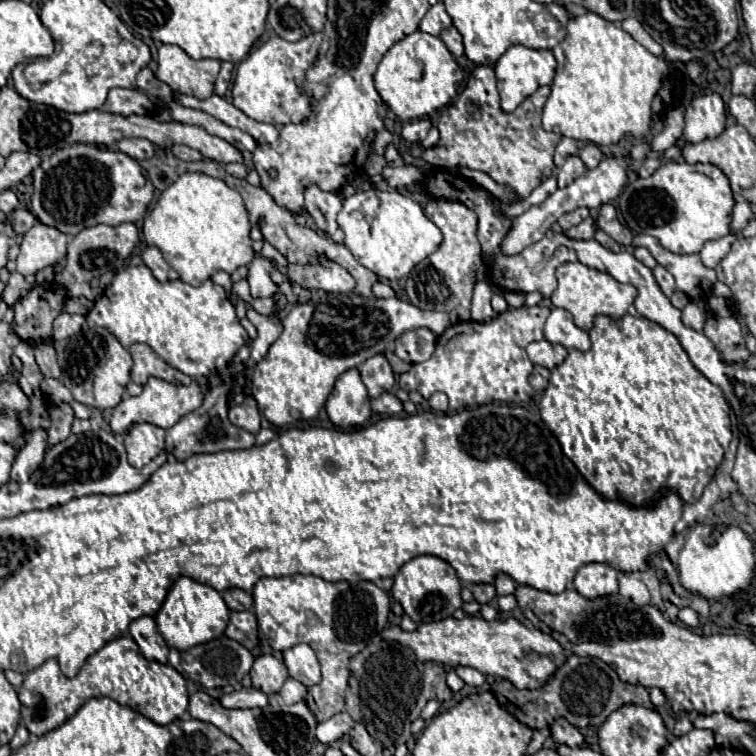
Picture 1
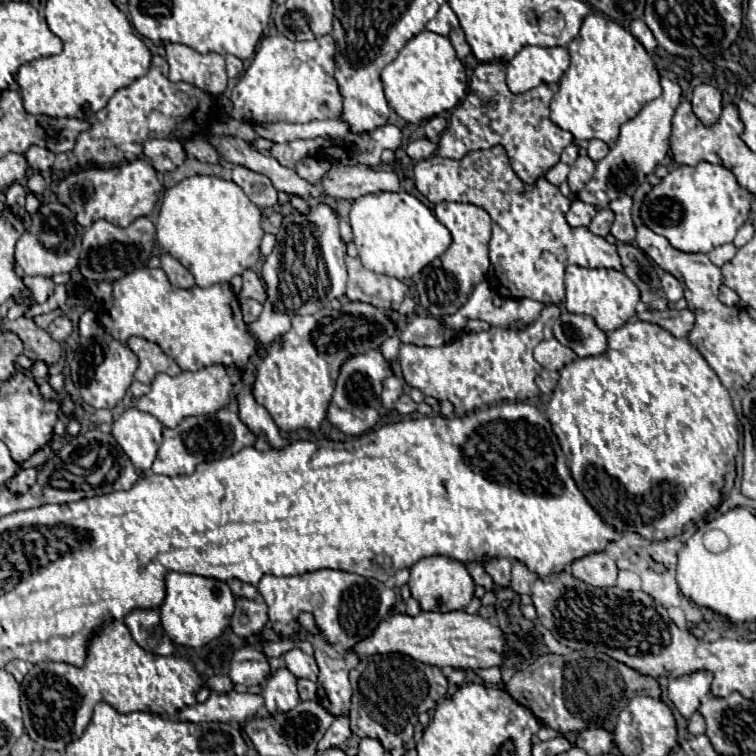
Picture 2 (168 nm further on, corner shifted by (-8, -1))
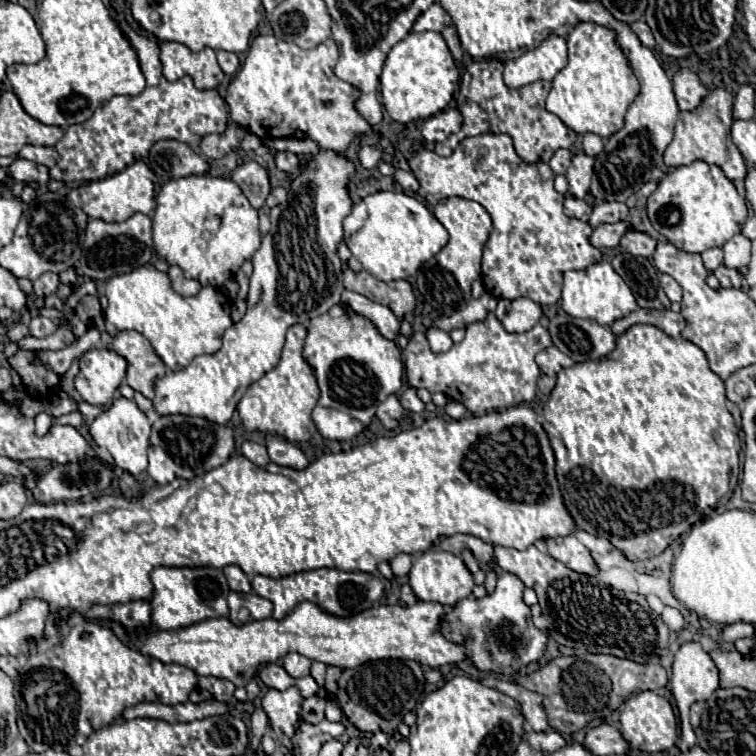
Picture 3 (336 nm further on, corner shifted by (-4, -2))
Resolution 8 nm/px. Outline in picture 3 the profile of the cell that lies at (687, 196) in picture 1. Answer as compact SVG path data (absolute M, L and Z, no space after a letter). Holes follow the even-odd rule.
M693 161L691 165L673 169L659 181L659 187L653 191L653 195L647 201L647 215L655 231L665 235L667 241L673 243L677 249L687 253L703 253L711 247L723 247L733 235L741 231L747 219L747 203L717 165L707 165L705 161Z

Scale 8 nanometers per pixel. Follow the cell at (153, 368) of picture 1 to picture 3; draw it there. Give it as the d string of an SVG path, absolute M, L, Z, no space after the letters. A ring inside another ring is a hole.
M121 331L119 335L115 335L115 339L113 339L113 349L121 355L121 357L125 357L125 361L129 363L129 367L127 367L127 383L135 389L135 391L141 391L145 397L149 397L149 399L153 399L153 381L157 379L157 377L163 377L165 373L167 373L167 367L165 367L165 363L161 361L161 357L153 351L153 347L151 347L151 343L141 335L141 333L137 333L137 331Z

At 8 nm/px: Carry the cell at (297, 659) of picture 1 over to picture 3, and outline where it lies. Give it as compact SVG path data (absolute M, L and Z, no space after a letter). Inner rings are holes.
M287 653L283 657L283 667L285 671L293 677L293 679L299 679L299 677L305 677L309 675L309 667L311 667L311 659L299 655L299 653Z

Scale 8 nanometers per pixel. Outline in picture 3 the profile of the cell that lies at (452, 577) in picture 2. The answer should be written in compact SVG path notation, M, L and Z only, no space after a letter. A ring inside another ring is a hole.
M425 551L413 557L413 567L409 571L409 585L417 599L421 601L437 601L443 605L455 605L457 601L465 599L471 595L475 583L473 575L465 567L463 559L447 553L447 551Z

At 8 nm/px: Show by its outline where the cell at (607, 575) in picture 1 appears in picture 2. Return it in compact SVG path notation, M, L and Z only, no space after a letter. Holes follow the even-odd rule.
M591 552L571 562L571 574L591 586L609 588L617 582L617 566L605 552Z

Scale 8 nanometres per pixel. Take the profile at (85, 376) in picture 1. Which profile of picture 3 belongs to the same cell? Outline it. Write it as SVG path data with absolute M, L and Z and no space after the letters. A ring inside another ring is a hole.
M91 349L79 357L75 389L89 405L107 405L125 371L127 361L113 349Z

